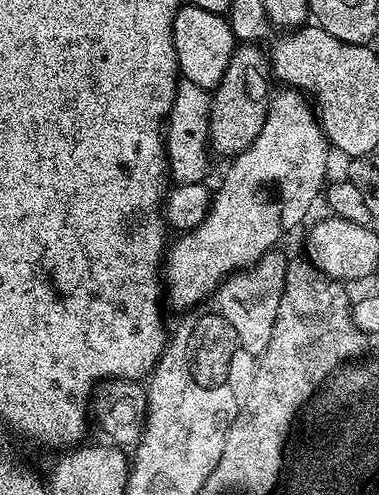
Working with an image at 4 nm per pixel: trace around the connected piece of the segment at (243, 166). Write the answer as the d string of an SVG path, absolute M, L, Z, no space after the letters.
M288 86L280 89L282 92L274 91L269 101L269 109L265 115L263 128L259 130L255 140L251 142L251 146L247 146L247 150L243 150L238 156L232 157L228 161L229 169L225 172L225 177L221 180L221 185L215 188L213 192L213 204L209 207L207 218L203 218L203 222L193 231L187 232L176 237L177 241L172 241L171 247L168 249L167 255L163 261L163 292L167 297L167 304L173 308L181 308L180 310L192 310L202 303L208 296L212 296L213 291L221 285L221 281L226 276L232 276L238 270L252 268L266 252L270 251L281 240L284 232L289 232L309 211L313 208L313 203L322 195L323 189L326 187L325 171L329 168L329 152L331 153L331 145L325 139L325 132L321 129L321 122L317 118L316 111L308 96L303 92L297 91L295 88Z

